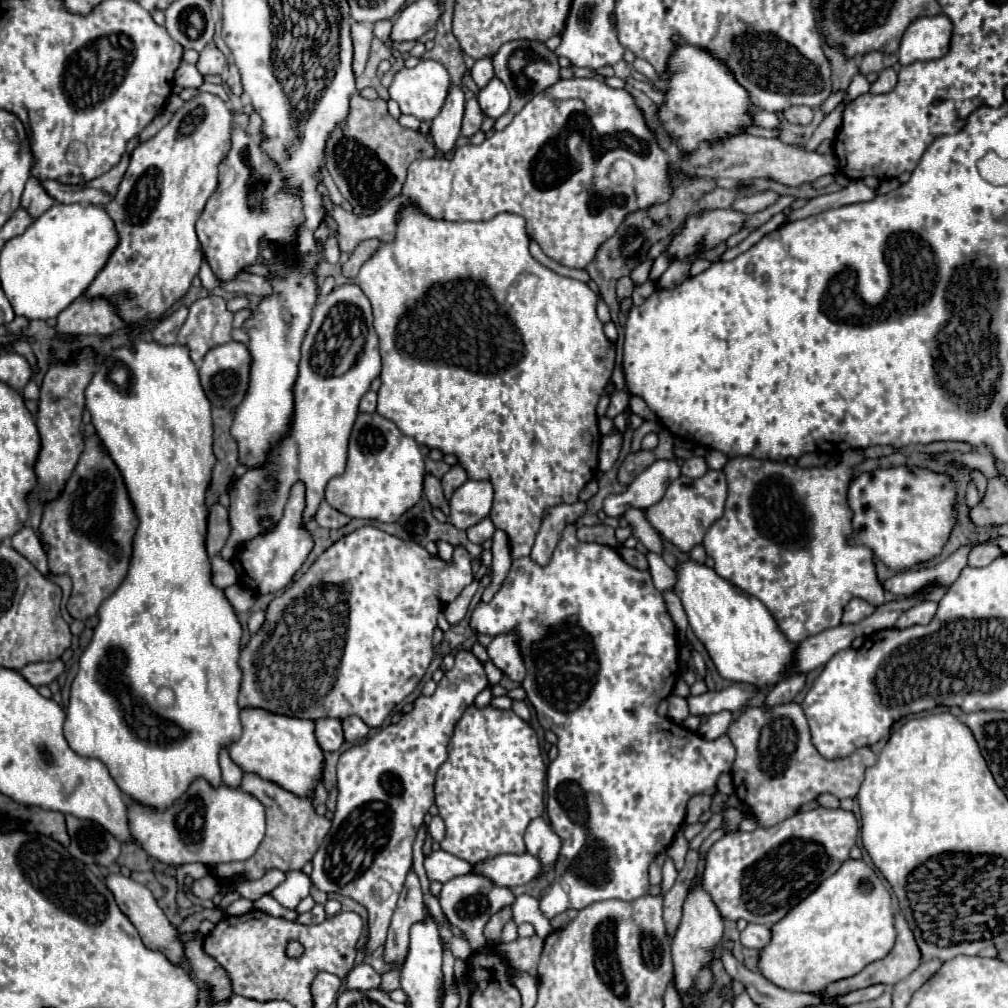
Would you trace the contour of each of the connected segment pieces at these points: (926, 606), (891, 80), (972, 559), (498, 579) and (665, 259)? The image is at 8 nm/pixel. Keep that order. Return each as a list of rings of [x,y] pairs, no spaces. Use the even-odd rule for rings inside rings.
[[[922,601],[922,603],[910,607],[908,611],[904,611],[898,617],[896,627],[898,629],[906,629],[906,627],[912,627],[912,625],[926,625],[934,617],[936,609],[938,609],[938,603],[934,603],[934,601]]]
[[[886,67],[886,71],[878,73],[878,79],[872,83],[872,93],[888,93],[896,85],[896,71],[892,67]]]
[[[978,545],[978,547],[974,547],[970,551],[968,565],[970,567],[986,567],[1000,555],[1002,555],[1002,551],[996,545]]]
[[[496,529],[492,541],[494,541],[494,545],[492,545],[492,555],[494,555],[494,561],[492,561],[492,583],[490,583],[490,587],[486,587],[486,591],[482,593],[482,601],[484,601],[484,603],[488,603],[488,601],[494,597],[496,589],[500,587],[500,583],[502,583],[502,579],[504,579],[504,575],[508,573],[510,563],[512,563],[506,533],[500,531],[500,529]]]
[[[662,253],[658,258],[654,260],[653,266],[651,268],[649,279],[657,280],[660,275],[664,273],[664,271],[669,267],[674,259],[672,259],[672,255],[669,253]]]

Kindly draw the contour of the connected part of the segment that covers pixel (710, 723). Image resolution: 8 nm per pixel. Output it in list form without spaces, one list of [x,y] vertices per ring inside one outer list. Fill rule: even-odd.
[[[720,711],[716,715],[710,715],[708,721],[704,725],[700,725],[698,733],[702,737],[706,737],[706,739],[716,739],[716,737],[720,737],[720,735],[726,733],[730,721],[732,721],[732,713],[730,711]]]

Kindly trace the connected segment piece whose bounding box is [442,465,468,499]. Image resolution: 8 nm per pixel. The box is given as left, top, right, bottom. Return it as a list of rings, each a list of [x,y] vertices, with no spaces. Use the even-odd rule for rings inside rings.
[[[454,465],[444,477],[442,477],[442,489],[444,489],[444,497],[450,499],[450,495],[466,481],[466,471],[460,465]]]

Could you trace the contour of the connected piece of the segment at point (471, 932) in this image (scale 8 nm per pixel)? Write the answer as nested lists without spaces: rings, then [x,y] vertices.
[[[468,873],[468,875],[462,875],[462,877],[454,877],[450,881],[446,881],[442,885],[442,891],[440,891],[440,905],[442,905],[442,911],[446,913],[448,921],[456,927],[460,927],[466,935],[466,939],[478,947],[478,951],[484,951],[486,949],[486,939],[482,935],[482,929],[486,925],[486,921],[498,913],[502,907],[506,905],[512,905],[514,903],[514,895],[508,887],[498,887],[494,883],[490,883],[488,879],[480,877],[480,875],[474,875],[474,873]]]

